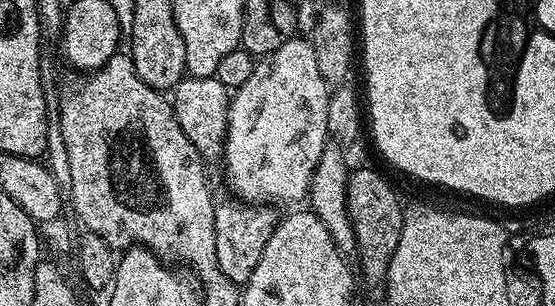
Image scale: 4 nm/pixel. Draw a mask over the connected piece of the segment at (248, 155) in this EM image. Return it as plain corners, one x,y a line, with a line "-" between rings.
293,37
286,41
286,45
278,45
274,53
263,56
257,62
254,73
250,73
246,85
235,88
228,104
228,135
224,138
224,154
222,164
224,163
224,175
228,178
228,187
235,198
245,203
255,203
257,205
281,205
280,203
292,203
295,199
303,200
308,193
308,187
314,177
314,169
318,169
318,161
322,157
326,144
329,142
330,134
327,127
327,107
330,96
330,84
324,79
318,65
318,57
315,56
315,50
307,38

